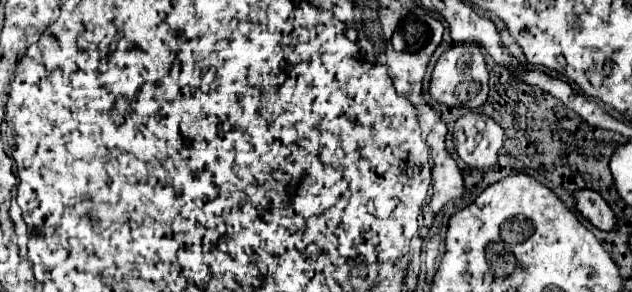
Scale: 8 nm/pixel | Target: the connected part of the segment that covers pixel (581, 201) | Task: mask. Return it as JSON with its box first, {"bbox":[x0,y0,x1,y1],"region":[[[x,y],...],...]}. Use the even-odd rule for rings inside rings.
{"bbox":[572,188,616,230],"region":[[[584,188],[584,190],[576,190],[572,196],[574,196],[574,202],[576,202],[576,210],[588,222],[592,222],[598,230],[614,230],[616,216],[598,192]]]}

